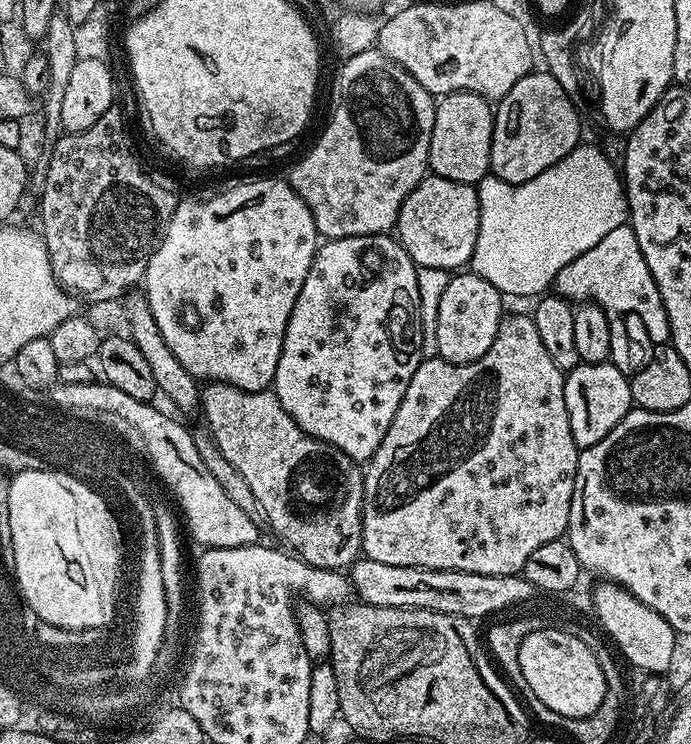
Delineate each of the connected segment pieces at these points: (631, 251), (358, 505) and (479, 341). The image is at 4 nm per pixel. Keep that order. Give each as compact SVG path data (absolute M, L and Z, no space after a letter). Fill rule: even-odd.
M627 223L610 230L610 234L606 234L602 242L590 246L586 254L578 254L574 262L562 266L556 275L554 288L559 295L572 302L599 302L610 322L613 353L619 354L628 348L628 324L624 321L627 312L633 312L640 319L653 345L663 345L669 339L668 315L660 297L660 288L650 274L650 266L646 264L634 230Z
M302 433L302 438L306 442L304 452L300 460L294 464L294 468L288 472L286 486L282 492L284 508L288 510L288 516L296 518L298 522L316 522L318 516L332 514L332 512L342 512L344 508L354 508L356 520L358 522L358 534L356 537L362 541L362 526L364 525L364 473L365 469L357 461L350 457L342 450L335 448L333 444L326 443L325 440L319 440L316 436L306 438L306 433Z
M460 270L449 279L446 290L442 290L442 302L438 302L438 350L439 359L448 360L452 364L474 362L490 350L494 338L500 329L500 323L506 318L504 312L505 297L486 278L471 270Z

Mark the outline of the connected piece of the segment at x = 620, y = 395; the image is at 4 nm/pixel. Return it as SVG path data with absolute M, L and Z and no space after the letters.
M581 362L567 369L564 377L564 397L566 414L570 418L570 434L574 434L577 449L583 450L602 442L627 412L632 411L631 379L613 362Z

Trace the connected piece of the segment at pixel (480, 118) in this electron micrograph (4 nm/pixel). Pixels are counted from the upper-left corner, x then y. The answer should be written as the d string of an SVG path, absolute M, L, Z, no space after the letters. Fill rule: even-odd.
M449 92L439 97L436 113L431 117L434 130L430 138L428 166L435 175L479 185L492 167L492 135L496 126L494 108L489 97L477 92Z

